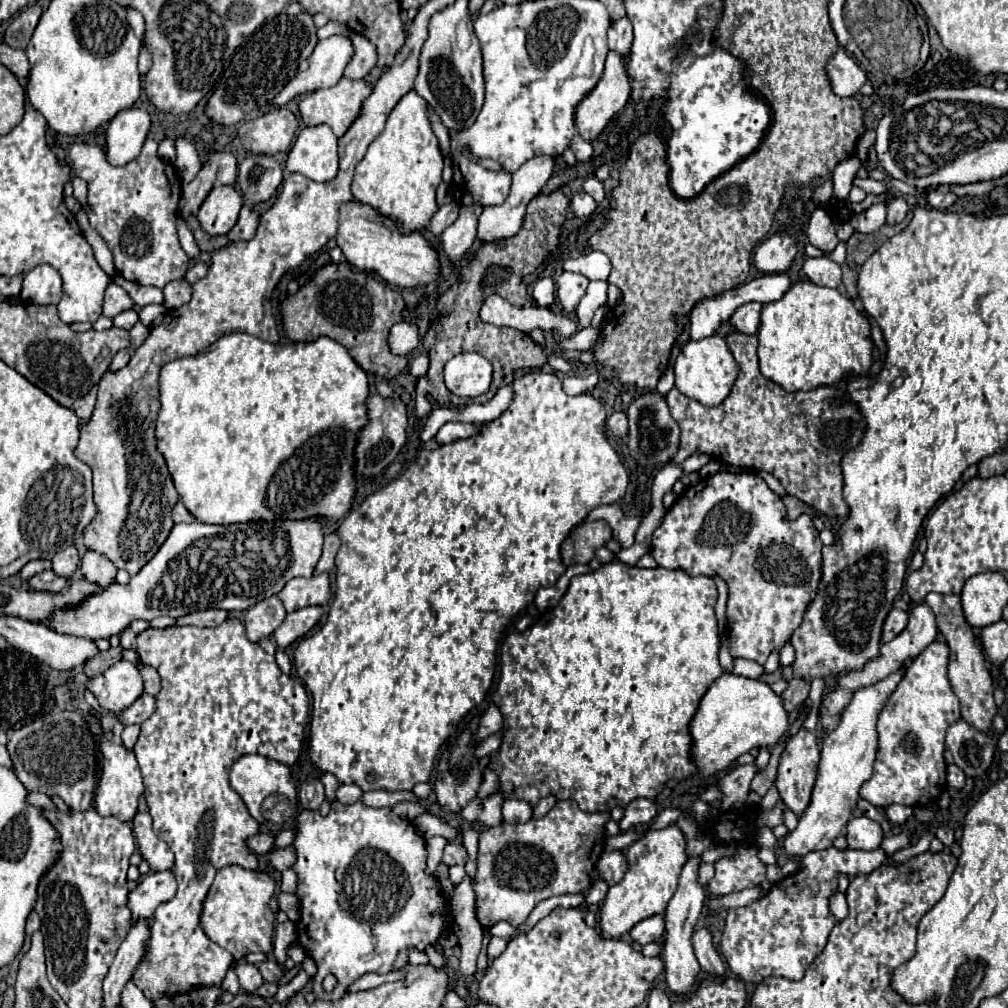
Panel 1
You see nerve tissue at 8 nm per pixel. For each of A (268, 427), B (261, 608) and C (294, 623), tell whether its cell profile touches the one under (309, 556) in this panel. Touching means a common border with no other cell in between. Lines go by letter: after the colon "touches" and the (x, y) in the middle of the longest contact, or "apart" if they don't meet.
A: touches (263, 520)
B: touches (258, 601)
C: apart

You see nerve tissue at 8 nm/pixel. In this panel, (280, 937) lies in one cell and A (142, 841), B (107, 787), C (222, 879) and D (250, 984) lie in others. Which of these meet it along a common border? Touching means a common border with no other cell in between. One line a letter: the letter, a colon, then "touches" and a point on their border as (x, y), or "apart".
A: apart
B: apart
C: touches (272, 938)
D: apart

